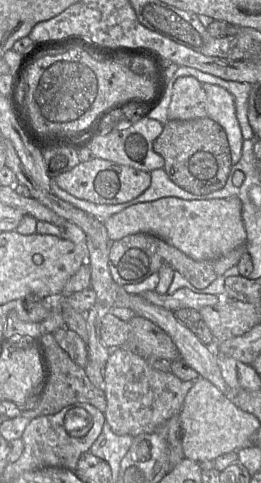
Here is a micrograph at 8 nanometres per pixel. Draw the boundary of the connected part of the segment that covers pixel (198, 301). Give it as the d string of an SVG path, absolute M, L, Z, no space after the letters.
M186 288L179 289L172 295L160 295L155 291L145 291L139 295L148 302L170 311L183 308L199 311L203 307L215 306L219 303L219 298L217 296L197 294Z

